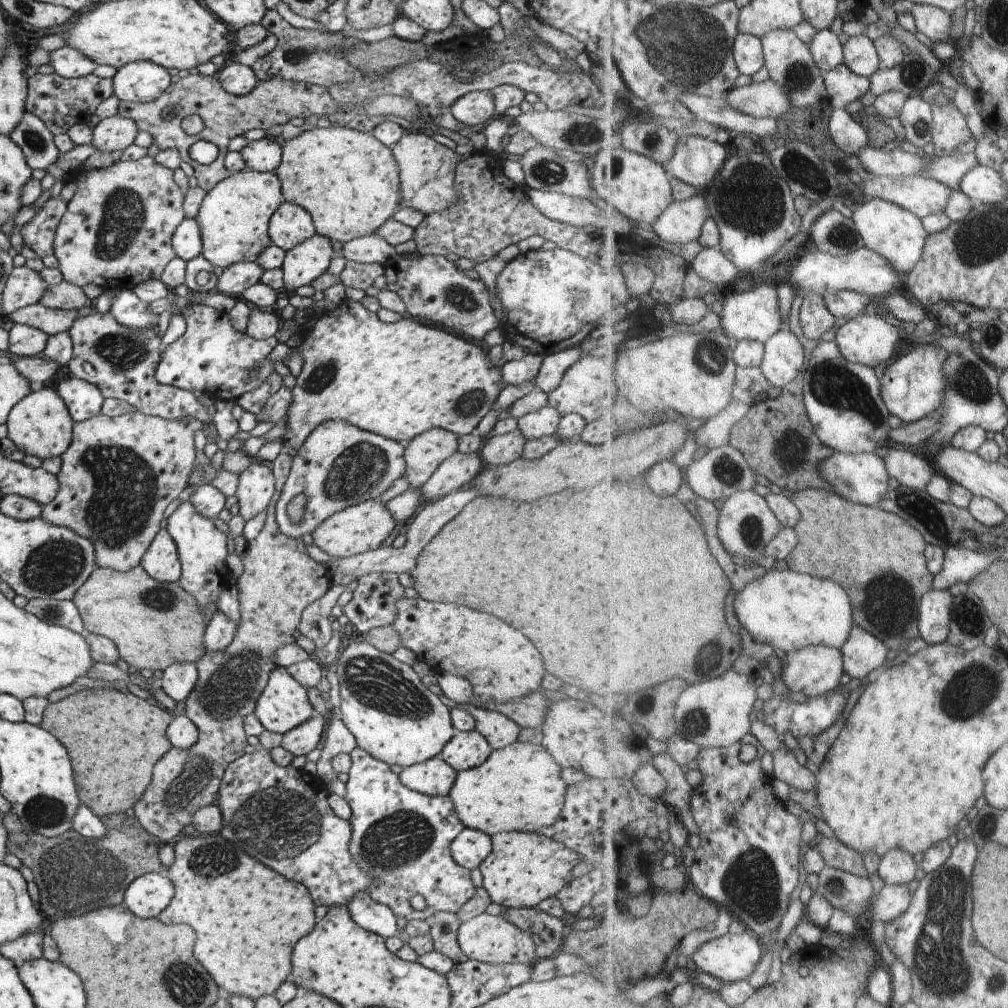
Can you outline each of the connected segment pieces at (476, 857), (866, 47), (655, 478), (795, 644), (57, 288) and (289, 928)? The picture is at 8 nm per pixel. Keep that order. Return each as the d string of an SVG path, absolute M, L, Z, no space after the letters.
M464 827L451 843L453 860L460 866L472 871L490 855L491 837L480 830Z
M854 36L845 48L846 63L857 74L874 77L882 69L881 52L870 36Z
M672 459L666 460L653 470L650 470L644 477L652 484L652 488L658 494L666 494L673 497L676 492L684 486L686 478L684 478L684 470L680 464L676 464Z
M770 569L768 576L752 582L738 594L739 621L760 643L782 649L786 654L812 645L844 648L857 628L853 596L836 580L817 578L809 573Z
M63 281L48 286L39 303L48 309L79 310L89 301L80 286Z
M196 833L193 835L181 835L181 837L172 843L172 845L175 850L175 859L174 862L164 870L164 872L173 882L175 893L170 904L168 904L157 918L160 919L160 922L167 925L186 923L195 930L197 937L195 946L193 947L194 956L208 971L208 974L214 979L214 982L219 986L224 995L245 996L251 998L253 1001L264 995L274 995L278 990L278 987L290 978L292 972L291 954L294 945L300 940L300 938L310 934L316 924L316 906L313 903L310 891L303 884L288 880L286 877L283 877L282 874L278 874L278 872L272 870L268 865L258 862L245 850L239 849L233 842L224 840L221 834L202 835Z

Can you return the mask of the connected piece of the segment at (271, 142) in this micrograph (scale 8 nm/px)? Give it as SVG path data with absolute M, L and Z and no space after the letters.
M273 137L250 142L242 148L241 154L248 169L262 173L275 173L282 159L282 143Z

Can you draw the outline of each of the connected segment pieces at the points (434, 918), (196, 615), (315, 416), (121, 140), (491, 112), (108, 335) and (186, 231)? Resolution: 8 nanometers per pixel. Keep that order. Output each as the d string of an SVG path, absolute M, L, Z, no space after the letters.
M450 912L433 914L428 919L428 923L435 951L448 956L455 964L468 960L458 945L461 921L457 914L450 914Z
M97 567L86 583L74 594L85 632L104 636L118 648L120 659L136 670L162 670L175 663L197 663L206 654L203 635L206 629L205 614L192 594L180 587L179 582L162 583L154 580L141 567L121 572L107 567Z
M347 300L342 301L336 310L330 310L327 314L316 316L316 319L316 324L312 326L312 330L304 336L304 341L297 347L304 364L302 364L302 372L295 378L294 388L291 389L292 404L288 408L286 434L281 439L285 451L289 448L295 450L302 448L302 444L306 442L306 438L310 436L312 430L322 424L322 422L330 420L344 420L344 422L348 422L348 424L356 426L360 430L396 440L404 445L407 445L410 440L414 440L416 436L432 430L432 428L454 432L458 437L470 435L484 416L492 410L494 402L496 402L504 388L500 374L500 364L494 364L489 354L486 354L475 342L468 342L468 340L464 340L460 336L454 336L454 334L450 334L444 329L420 324L414 318L403 318L399 322L387 324L378 318L378 314L366 314L366 310L362 310L362 306L358 306L357 301L349 302Z
M114 115L102 119L92 129L92 141L90 144L106 153L117 150L124 151L134 143L134 138L139 134L136 124L130 118Z
M488 91L468 92L450 107L450 112L463 125L483 129L495 115L494 100Z
M109 313L78 317L69 331L73 343L73 358L67 366L68 373L71 377L98 386L104 399L116 398L128 402L144 415L163 420L192 418L199 422L210 422L212 417L208 414L207 407L193 393L156 381L162 344L157 332L157 328L124 328Z
M185 218L178 226L172 236L172 250L184 262L203 255L201 233L196 218Z

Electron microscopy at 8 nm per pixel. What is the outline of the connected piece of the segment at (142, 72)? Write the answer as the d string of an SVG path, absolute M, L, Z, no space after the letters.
M148 61L127 63L112 78L112 94L119 102L153 102L171 84L168 69Z

